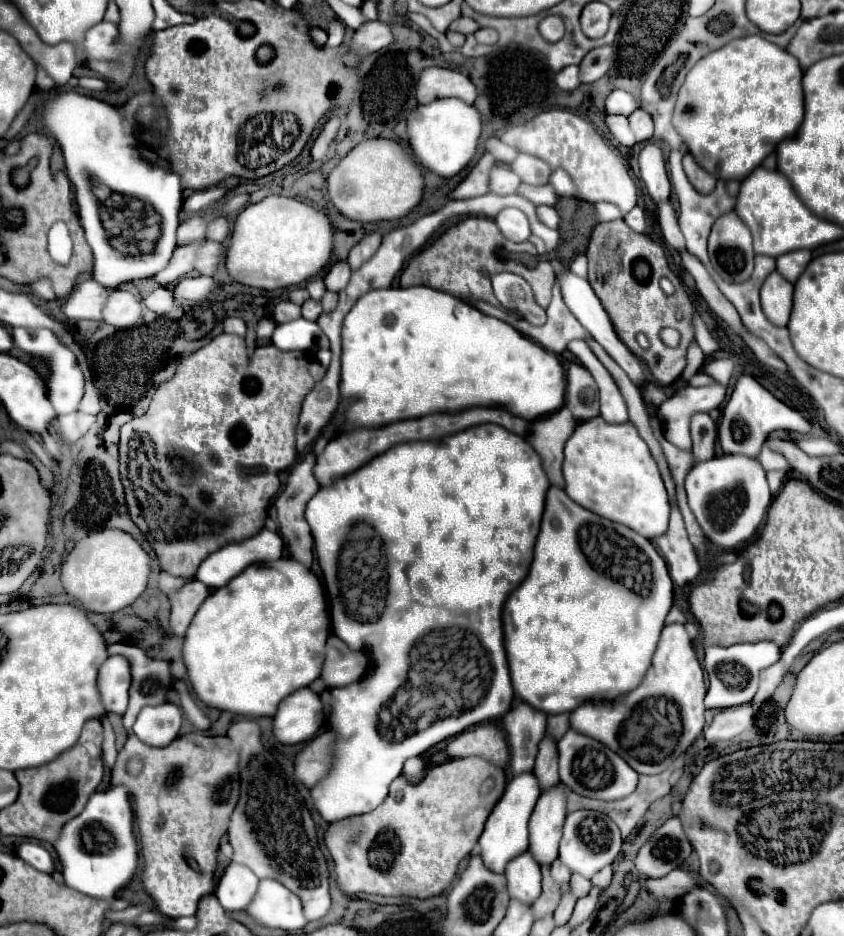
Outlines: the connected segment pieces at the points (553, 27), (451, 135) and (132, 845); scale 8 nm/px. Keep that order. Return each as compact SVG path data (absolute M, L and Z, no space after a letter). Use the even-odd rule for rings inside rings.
M546 16L540 26L538 26L542 38L546 38L548 42L558 42L564 36L564 22L558 16Z
M442 98L424 106L418 106L408 114L408 136L416 158L432 172L444 178L452 178L462 172L474 158L478 150L478 140L482 132L480 112L458 98Z
M114 786L108 792L94 792L78 818L72 818L56 842L56 852L64 864L64 882L92 898L112 902L112 908L130 906L126 900L114 900L116 892L126 888L138 870L138 842L134 836L134 810L126 786Z

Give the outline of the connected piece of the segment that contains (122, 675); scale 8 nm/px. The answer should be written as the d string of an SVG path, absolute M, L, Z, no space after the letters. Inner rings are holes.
M110 656L98 674L98 690L106 712L124 714L130 690L130 662L122 656Z

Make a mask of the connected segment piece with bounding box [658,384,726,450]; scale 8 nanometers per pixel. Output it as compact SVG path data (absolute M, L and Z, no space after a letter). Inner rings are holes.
M712 384L704 388L686 386L684 390L676 392L668 398L660 408L658 414L664 422L666 440L678 448L692 448L690 442L690 418L694 412L710 412L718 408L726 396L726 388L722 384Z

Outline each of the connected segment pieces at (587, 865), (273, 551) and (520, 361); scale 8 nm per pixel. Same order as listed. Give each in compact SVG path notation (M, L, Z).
M578 810L570 814L570 822L566 822L564 836L560 842L560 860L572 872L592 878L598 870L614 862L614 858L620 852L620 846L622 846L620 830L610 818L606 818L606 814L594 812L594 810Z
M262 528L248 540L232 542L222 550L210 554L198 568L196 578L210 588L222 588L230 578L238 576L246 566L264 560L276 560L282 554L282 546L272 546L272 532Z
M412 286L412 288L386 288L386 290L370 290L366 292L348 312L342 328L342 380L340 380L340 394L342 398L354 398L354 404L346 408L346 424L344 432L350 432L358 426L374 428L374 426L384 426L390 422L406 420L406 418L420 418L428 414L438 414L438 412L456 412L464 410L470 406L498 406L514 416L526 418L526 420L536 420L540 416L552 414L554 410L560 410L564 406L564 394L566 394L566 378L564 378L564 368L558 360L556 354L542 350L538 342L522 336L516 328L512 328L508 322L502 322L498 318L486 316L474 306L468 306L466 302L440 292L432 290L428 286Z

